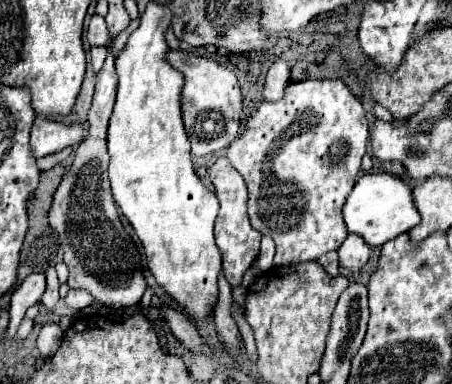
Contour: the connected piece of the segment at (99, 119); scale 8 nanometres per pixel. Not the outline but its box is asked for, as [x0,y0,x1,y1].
[50,38,146,306]

